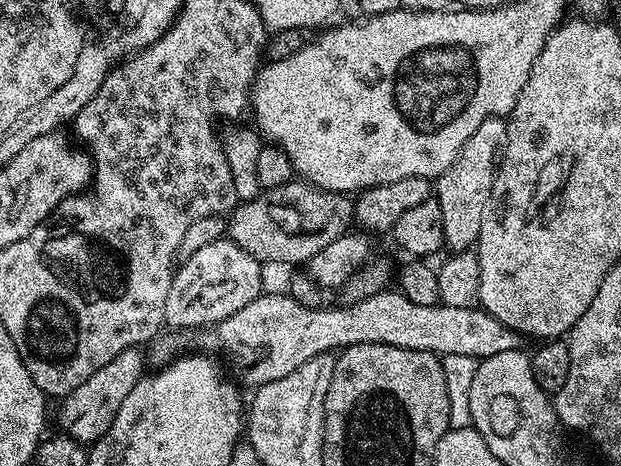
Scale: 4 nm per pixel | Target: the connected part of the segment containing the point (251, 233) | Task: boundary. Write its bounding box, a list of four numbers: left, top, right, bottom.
[226,181,354,264]

